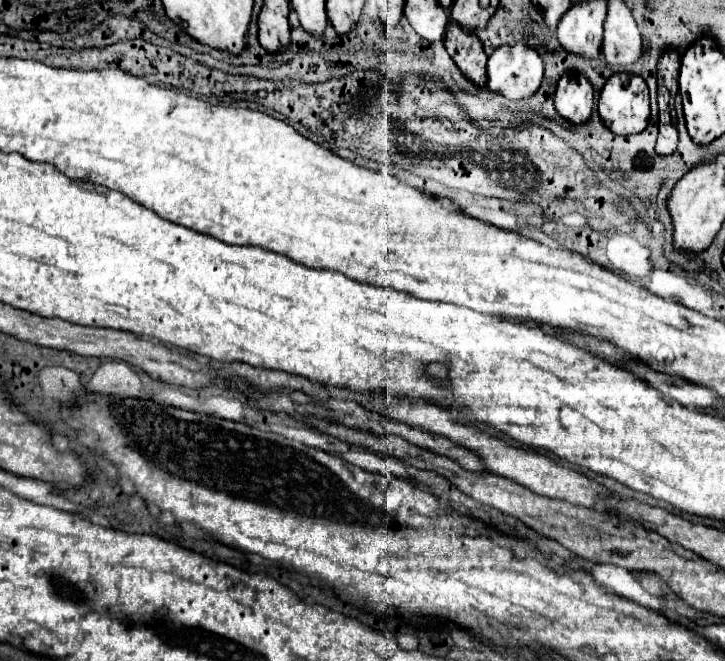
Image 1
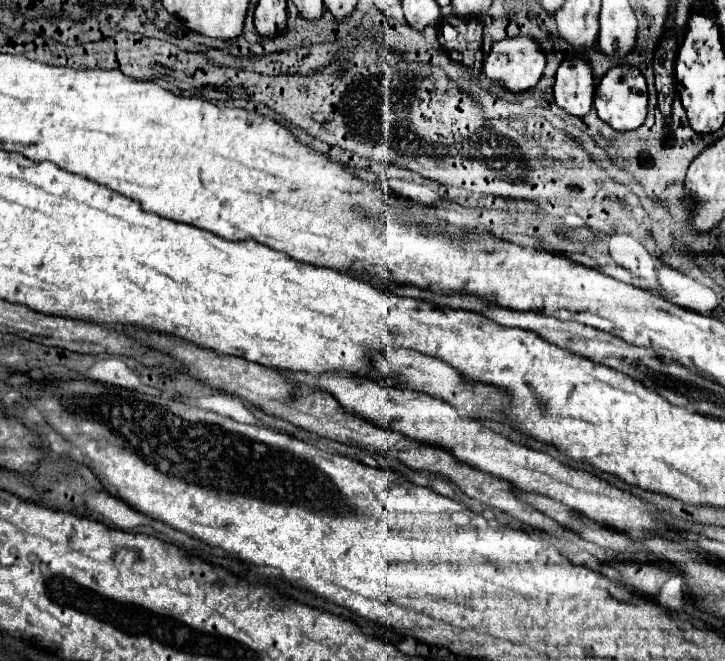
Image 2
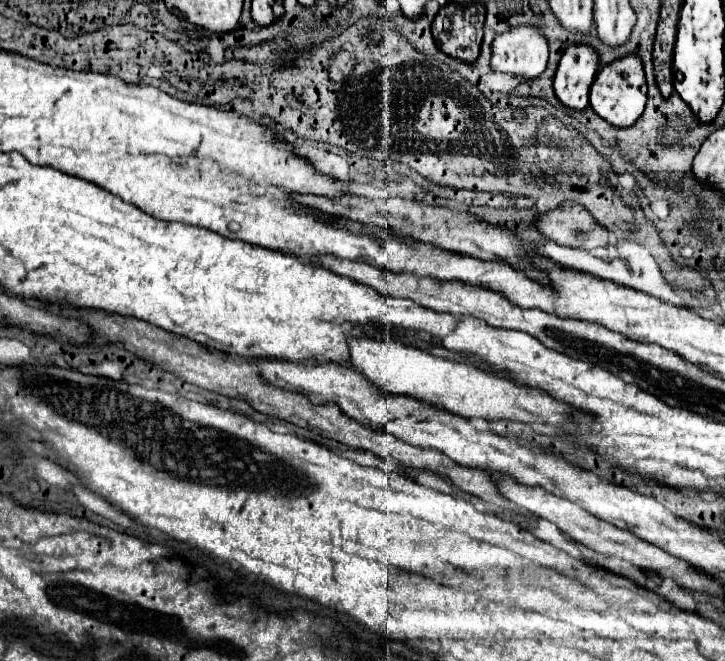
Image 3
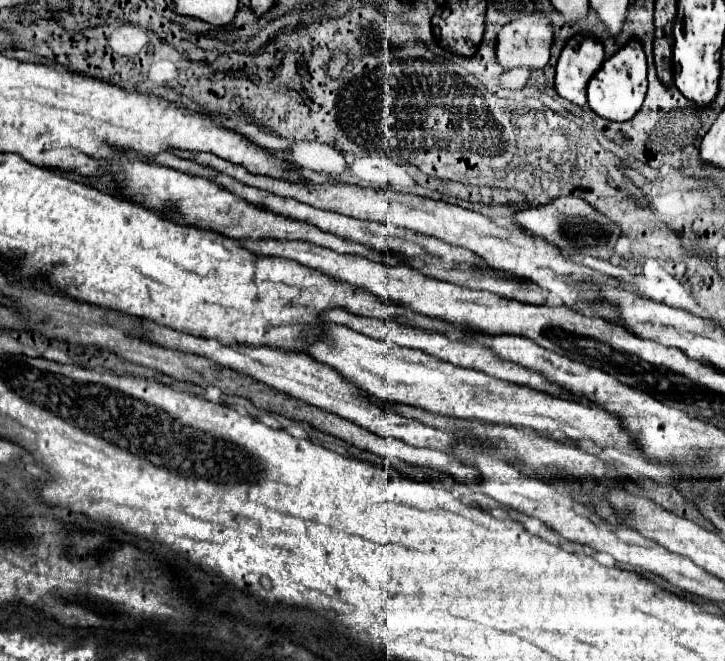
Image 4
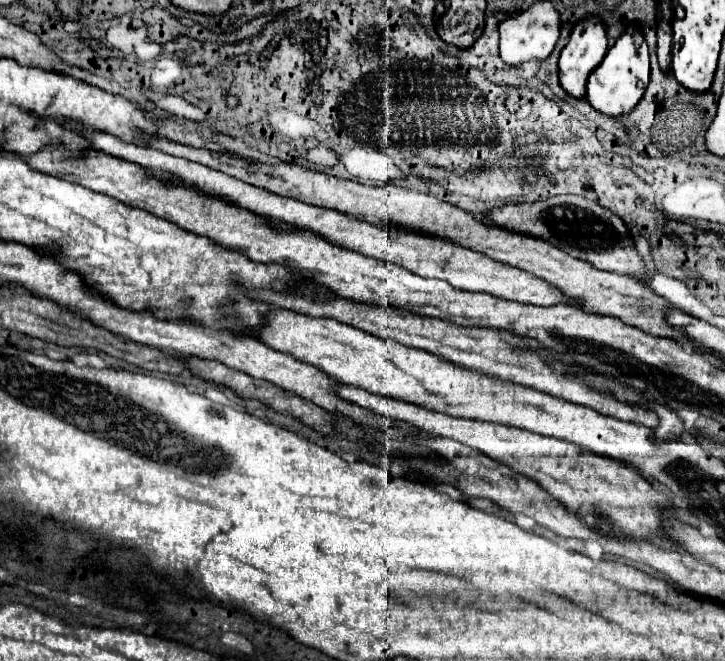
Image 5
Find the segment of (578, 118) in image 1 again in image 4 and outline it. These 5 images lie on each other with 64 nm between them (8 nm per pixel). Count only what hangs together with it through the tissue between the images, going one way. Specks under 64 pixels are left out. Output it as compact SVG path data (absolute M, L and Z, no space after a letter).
M578 32L564 46L556 66L556 92L578 104L586 104L586 86L604 62L604 46L590 32Z

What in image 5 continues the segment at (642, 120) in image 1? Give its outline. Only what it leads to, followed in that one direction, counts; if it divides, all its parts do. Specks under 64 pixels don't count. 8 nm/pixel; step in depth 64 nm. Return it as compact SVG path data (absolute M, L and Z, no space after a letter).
M630 28L616 40L616 44L606 52L604 60L592 70L588 78L588 90L586 98L588 102L604 114L620 116L630 112L638 100L642 98L646 86L650 80L650 56L648 56L648 44L646 40L634 40L634 32Z

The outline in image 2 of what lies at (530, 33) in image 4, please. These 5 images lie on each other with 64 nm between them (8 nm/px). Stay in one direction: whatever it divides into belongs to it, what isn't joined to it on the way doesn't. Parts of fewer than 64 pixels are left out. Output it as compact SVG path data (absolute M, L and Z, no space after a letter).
M520 34L492 44L492 50L484 62L484 74L490 76L492 80L500 80L512 92L520 92L536 86L536 82L544 72L544 66L546 66L546 52L542 50L540 42L528 34Z

